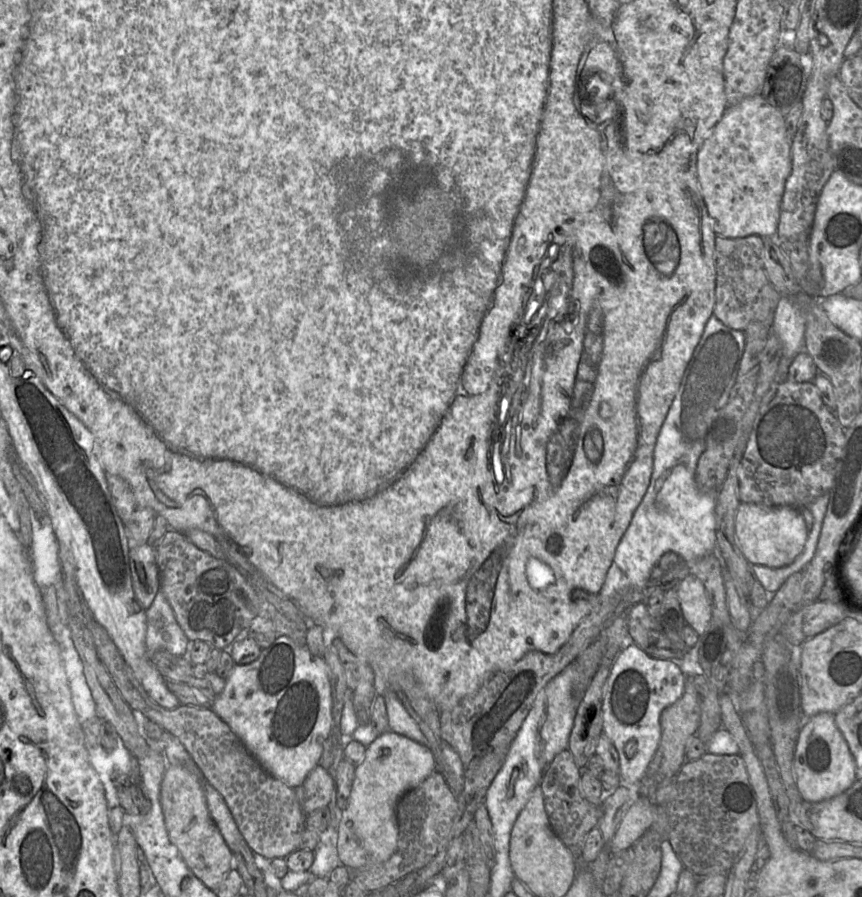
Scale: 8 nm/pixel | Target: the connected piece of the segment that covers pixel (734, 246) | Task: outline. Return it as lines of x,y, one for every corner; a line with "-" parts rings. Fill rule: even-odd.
717,235
715,238
716,286
713,315
729,328
739,331
745,330
753,318
754,303
760,291
764,286
771,285
762,261
764,244
769,239
774,238
763,238
756,235
744,238
725,238

